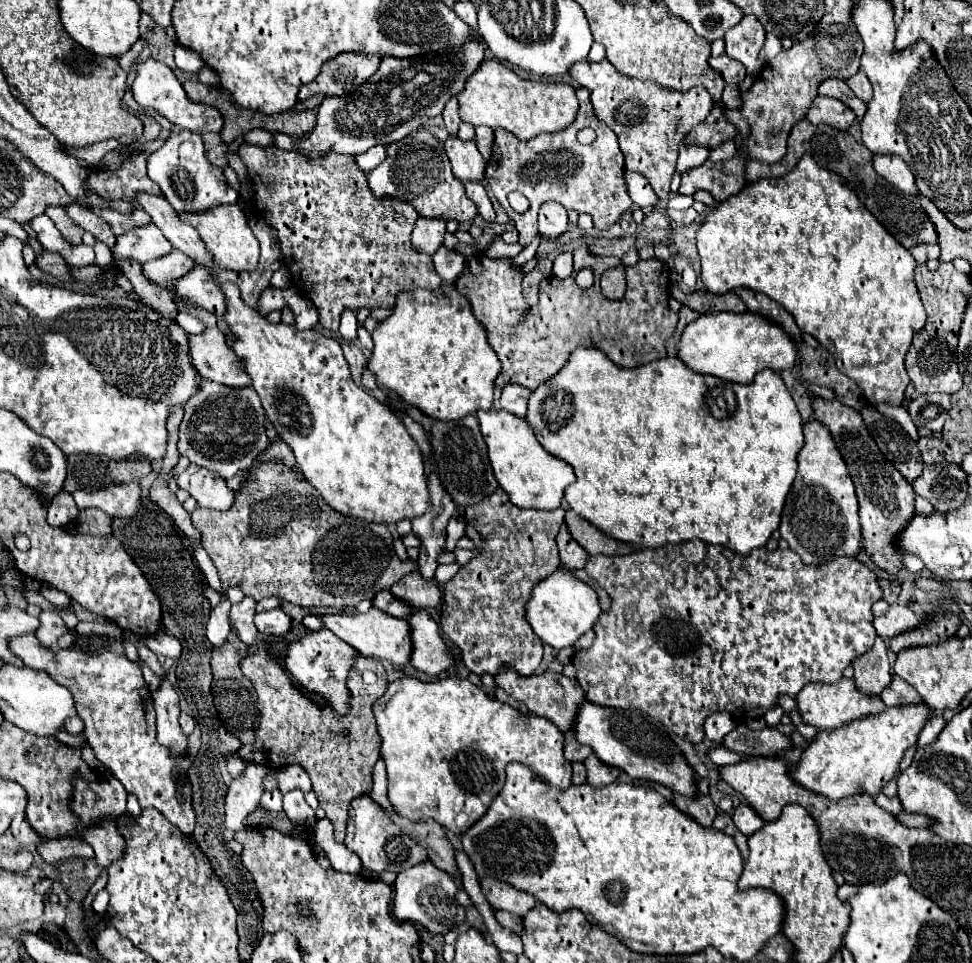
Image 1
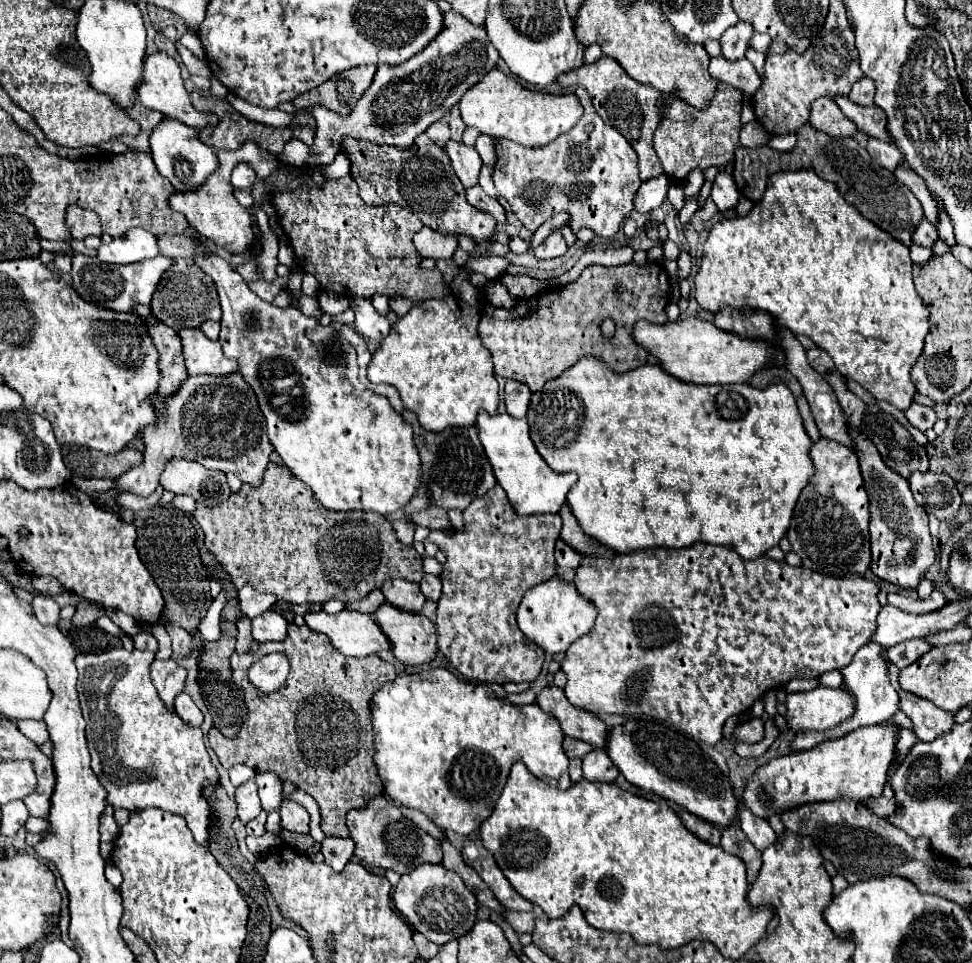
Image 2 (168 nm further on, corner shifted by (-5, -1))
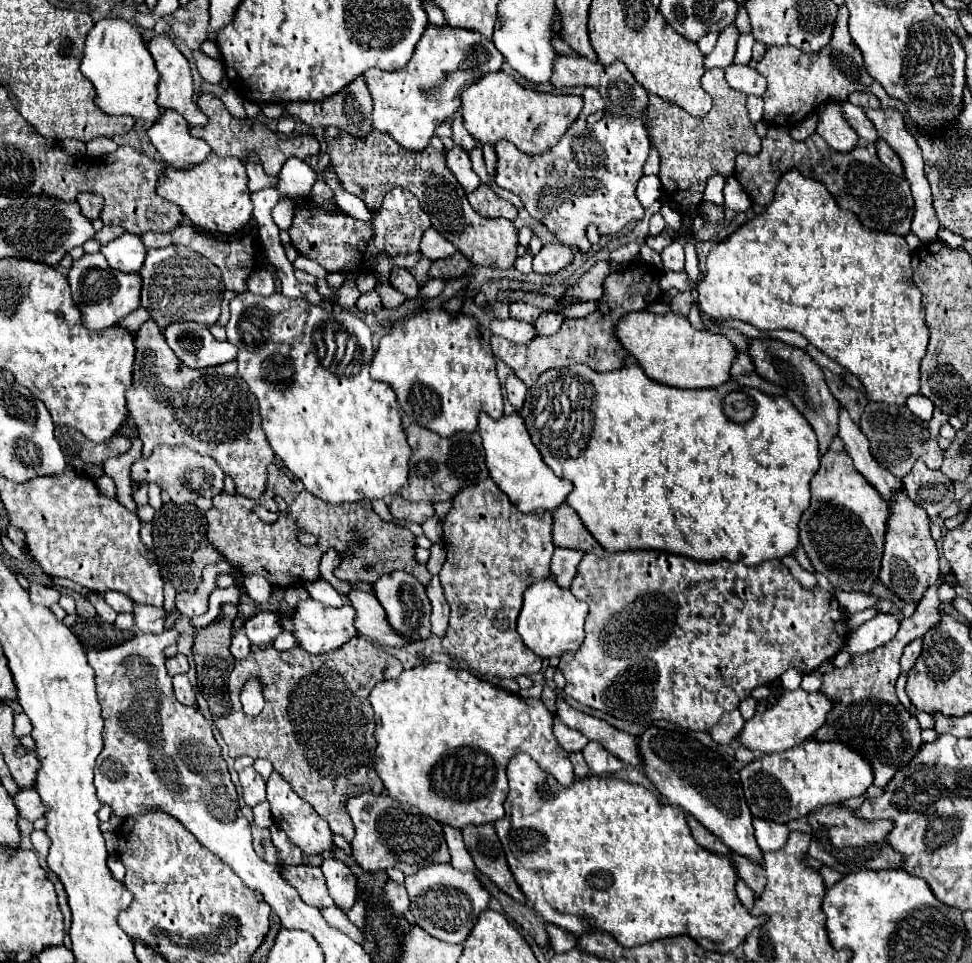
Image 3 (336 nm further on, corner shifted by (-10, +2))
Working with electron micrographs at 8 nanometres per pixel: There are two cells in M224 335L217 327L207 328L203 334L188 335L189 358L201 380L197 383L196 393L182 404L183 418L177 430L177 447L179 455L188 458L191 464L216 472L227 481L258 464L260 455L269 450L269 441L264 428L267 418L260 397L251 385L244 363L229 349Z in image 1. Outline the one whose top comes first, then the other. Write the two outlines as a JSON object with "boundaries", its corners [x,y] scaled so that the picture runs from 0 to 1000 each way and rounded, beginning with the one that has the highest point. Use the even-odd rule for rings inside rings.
{"boundaries":[[[[223,340],[209,347],[193,348],[194,372],[203,391],[231,401],[258,400],[251,377],[236,362],[233,351]]],[[[207,394],[203,398],[202,408],[188,418],[188,434],[182,447],[182,464],[184,472],[190,474],[207,486],[222,490],[231,499],[243,492],[257,489],[274,467],[277,467],[277,458],[272,444],[275,434],[269,415],[259,400],[240,402]]]]}

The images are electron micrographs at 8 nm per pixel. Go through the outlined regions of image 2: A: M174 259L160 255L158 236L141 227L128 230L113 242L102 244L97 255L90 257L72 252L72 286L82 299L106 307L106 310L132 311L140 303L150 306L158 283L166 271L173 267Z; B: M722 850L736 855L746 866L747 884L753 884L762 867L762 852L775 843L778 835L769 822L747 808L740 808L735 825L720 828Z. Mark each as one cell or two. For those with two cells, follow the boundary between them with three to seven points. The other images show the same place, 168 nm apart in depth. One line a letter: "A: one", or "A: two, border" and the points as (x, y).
A: two, border (159, 255), (126, 264), (103, 262), (95, 256)
B: two, border (736, 824), (746, 838), (761, 852)

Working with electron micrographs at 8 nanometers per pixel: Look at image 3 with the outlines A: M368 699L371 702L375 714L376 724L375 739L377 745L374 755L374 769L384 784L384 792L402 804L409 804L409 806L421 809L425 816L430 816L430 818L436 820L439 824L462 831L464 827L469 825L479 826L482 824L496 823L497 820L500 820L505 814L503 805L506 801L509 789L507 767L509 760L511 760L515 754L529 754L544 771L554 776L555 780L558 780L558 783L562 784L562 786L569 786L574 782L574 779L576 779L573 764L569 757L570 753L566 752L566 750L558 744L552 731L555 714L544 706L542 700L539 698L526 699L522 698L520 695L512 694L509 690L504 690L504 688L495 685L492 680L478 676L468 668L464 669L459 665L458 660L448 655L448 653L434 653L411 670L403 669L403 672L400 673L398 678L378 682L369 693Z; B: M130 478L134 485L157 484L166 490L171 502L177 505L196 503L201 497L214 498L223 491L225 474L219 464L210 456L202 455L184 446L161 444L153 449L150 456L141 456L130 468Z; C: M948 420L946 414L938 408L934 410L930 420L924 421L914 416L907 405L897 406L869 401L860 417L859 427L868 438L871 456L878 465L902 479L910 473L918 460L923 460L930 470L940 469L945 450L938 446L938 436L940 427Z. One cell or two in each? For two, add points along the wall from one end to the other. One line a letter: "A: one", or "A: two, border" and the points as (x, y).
A: one
B: one
C: one

